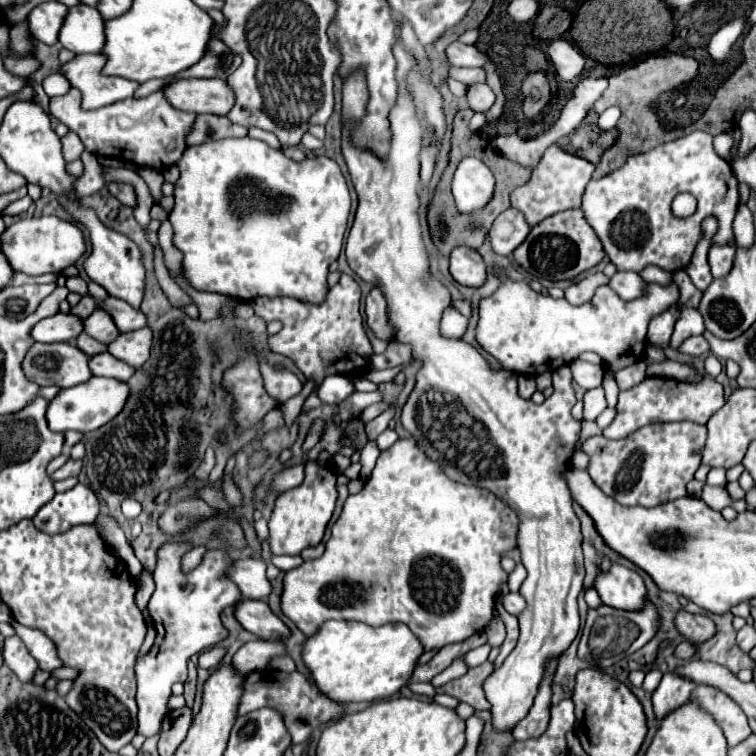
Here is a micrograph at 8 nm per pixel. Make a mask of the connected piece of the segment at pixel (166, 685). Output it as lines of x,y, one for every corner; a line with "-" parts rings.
165,543
157,551
157,567
153,571
155,593
149,599
149,613
153,627
157,631
153,647
137,657
135,675
137,675
137,699
139,699
139,733
145,737
155,735
161,729
161,721
167,713
167,701
171,697
171,687
177,681
187,679
187,661
191,655
201,653
207,647
213,647
217,641
227,637
225,627
221,625
221,611
235,603
239,587
227,579
227,567
233,559
225,549
211,551
203,561
189,573
183,573
181,561
183,555
191,551
191,543

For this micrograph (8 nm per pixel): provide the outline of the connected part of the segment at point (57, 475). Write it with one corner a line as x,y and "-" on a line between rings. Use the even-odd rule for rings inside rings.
67,459
67,463
59,469
59,471
55,471
53,475
51,475
51,479
53,481
61,481
61,479
67,479
67,477
77,477
79,475
79,471
81,471
81,467
83,467
83,461
81,459

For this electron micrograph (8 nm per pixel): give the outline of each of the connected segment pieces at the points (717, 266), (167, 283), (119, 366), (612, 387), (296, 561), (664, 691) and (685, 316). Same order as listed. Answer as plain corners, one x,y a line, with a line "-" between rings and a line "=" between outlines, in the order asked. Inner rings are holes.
725,245
725,247
711,247
709,249
709,265
711,273
715,279
723,279
735,261
735,245
=
160,247
154,248
154,267
155,267
155,274
157,276
157,279
159,281
159,284
161,285
161,288
163,289
165,295
167,295
167,298
169,299
169,302
174,307
183,308
185,305
188,305
189,303
193,303
191,297
187,295
176,283
174,283
173,279
171,278
166,265
164,263
164,254
163,254
163,261
159,261
159,263
155,263
155,249
159,249
159,251
162,251
=
103,353
103,355
91,357
89,367
91,367
93,375
99,375
99,377
113,377
113,379
119,379
119,381
131,379
131,375
137,371
135,367
123,363
121,359
115,359
111,353
=
604,379
602,386
605,390
605,397
608,407
614,408
618,402
618,394
620,392
615,379
=
279,555
279,557
271,557
271,563
279,567
281,571
289,571
289,569
299,567
303,563
303,557
301,555
=
665,673
661,683
659,683
659,687
653,691
653,711
655,711
657,721
667,717
679,705
685,705
695,687
697,685
687,681
687,679
681,679
677,675
=
681,309
681,317
675,323
675,331
671,335
671,347
679,347
685,339
703,335
705,333
705,323
703,317
697,313
697,309

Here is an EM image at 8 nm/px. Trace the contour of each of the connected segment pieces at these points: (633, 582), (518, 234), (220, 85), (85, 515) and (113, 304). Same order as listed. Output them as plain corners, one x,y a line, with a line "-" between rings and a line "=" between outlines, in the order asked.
613,563
607,571
599,571
595,575
593,587
605,605
625,611
639,609
647,593
641,575
619,563
=
509,207
495,219
489,231
493,251
497,255
511,255
523,243
529,231
531,231
531,225
527,223
527,219
523,219
523,213
=
177,79
163,91
173,107
197,115
227,115
235,105
229,83
221,79
=
77,483
65,493
57,493
49,503
45,503
33,523
45,533
61,533
73,525
95,523
99,515
99,499
91,487
=
109,297
103,303
99,303
99,307
105,309
113,317
113,321
121,333
129,333
129,331
135,331
135,329
141,329
147,325
147,315
143,315
141,309
135,309
121,299

